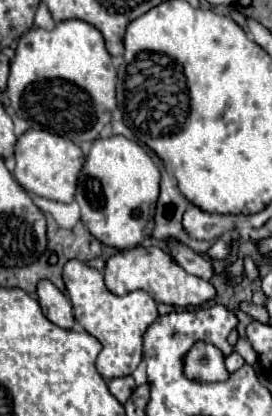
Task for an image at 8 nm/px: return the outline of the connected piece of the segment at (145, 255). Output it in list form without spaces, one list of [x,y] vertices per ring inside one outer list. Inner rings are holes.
[[[135,247],[135,249],[127,249],[127,251],[117,251],[107,261],[105,283],[107,283],[109,291],[115,295],[127,295],[131,291],[141,289],[141,291],[149,293],[157,303],[165,303],[171,307],[197,307],[217,295],[215,287],[209,281],[189,275],[161,247]]]

